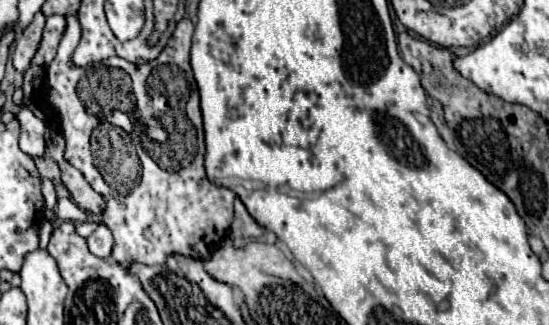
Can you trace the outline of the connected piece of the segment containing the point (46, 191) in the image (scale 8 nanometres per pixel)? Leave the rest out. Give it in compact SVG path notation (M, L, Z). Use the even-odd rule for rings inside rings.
M44 180L42 182L42 194L44 194L44 216L48 222L56 222L56 192L54 192L54 186L50 180Z

